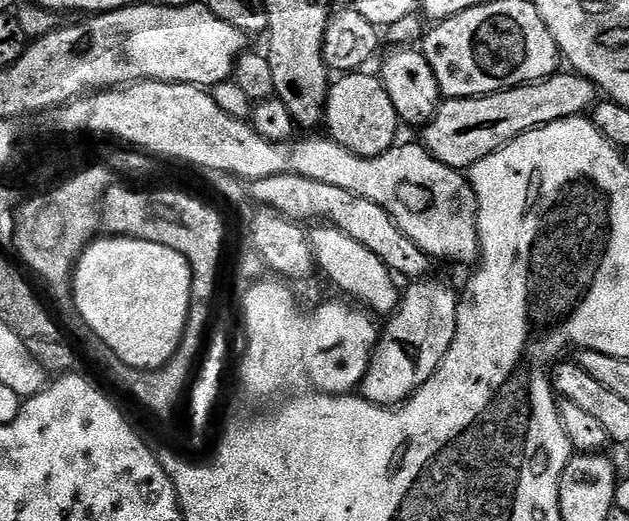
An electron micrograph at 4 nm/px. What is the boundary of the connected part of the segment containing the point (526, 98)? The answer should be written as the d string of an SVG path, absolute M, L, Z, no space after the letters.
M559 70L547 80L506 88L503 92L459 100L443 99L436 114L421 129L420 140L437 160L444 162L444 166L468 170L476 162L488 158L488 154L499 152L505 144L533 128L548 126L564 118L586 116L599 100L600 89L588 78L573 70Z

